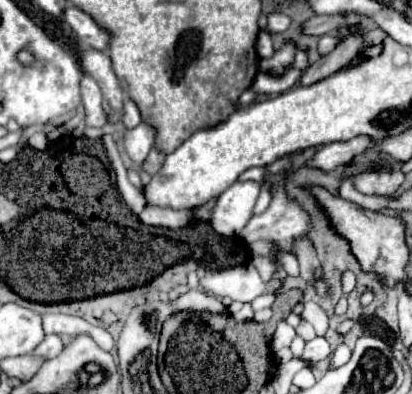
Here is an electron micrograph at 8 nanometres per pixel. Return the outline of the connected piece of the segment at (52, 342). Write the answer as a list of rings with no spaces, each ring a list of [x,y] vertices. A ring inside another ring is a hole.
[[[46,335],[46,339],[38,345],[38,351],[36,351],[36,353],[52,359],[52,357],[56,357],[62,349],[64,349],[64,341],[60,339],[60,335]]]

